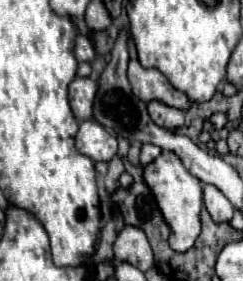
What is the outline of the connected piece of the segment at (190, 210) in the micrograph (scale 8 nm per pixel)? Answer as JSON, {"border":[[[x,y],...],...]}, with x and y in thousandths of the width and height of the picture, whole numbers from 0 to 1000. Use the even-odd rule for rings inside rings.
{"border":[[[663,541],[621,584],[588,591],[588,633],[597,633],[597,655],[621,669],[654,726],[654,747],[671,754],[704,811],[704,847],[695,847],[704,883],[720,883],[728,897],[778,890],[827,819],[819,754],[835,740],[835,655],[770,612],[770,598],[745,584],[745,569],[712,541]]]}

